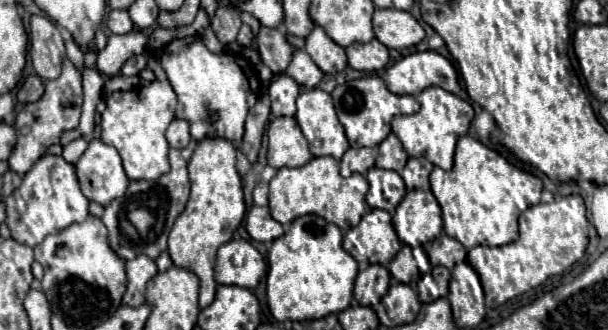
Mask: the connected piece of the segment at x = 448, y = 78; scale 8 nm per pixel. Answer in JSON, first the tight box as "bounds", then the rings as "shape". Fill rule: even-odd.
{"bounds":[385,50,461,96],"shape":[[[433,50],[409,54],[389,66],[385,74],[385,84],[393,94],[411,96],[417,96],[427,86],[439,86],[453,94],[461,90],[453,64]]]}

